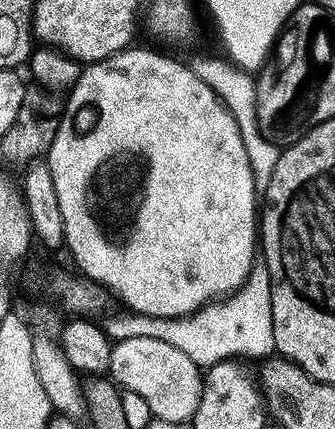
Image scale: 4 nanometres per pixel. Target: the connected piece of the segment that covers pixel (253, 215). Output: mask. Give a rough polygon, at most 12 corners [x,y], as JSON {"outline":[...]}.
{"outline":[[128,48],[48,164],[81,276],[145,317],[235,293],[260,193],[226,104]]}

